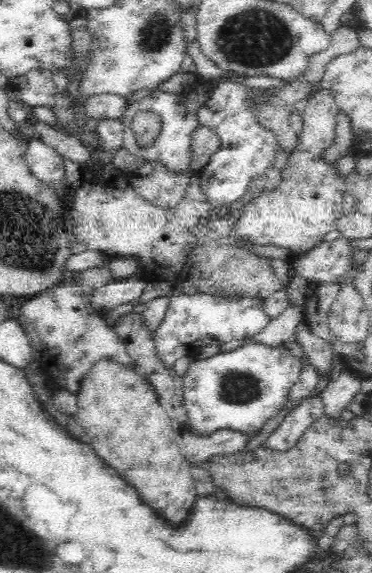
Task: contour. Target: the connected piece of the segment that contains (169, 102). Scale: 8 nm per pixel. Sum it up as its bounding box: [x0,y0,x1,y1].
[119,89,202,174]

